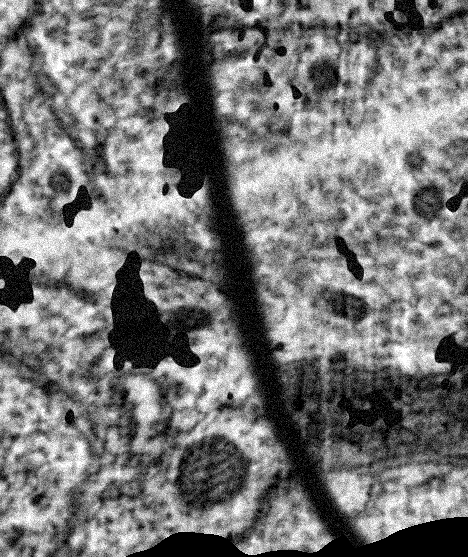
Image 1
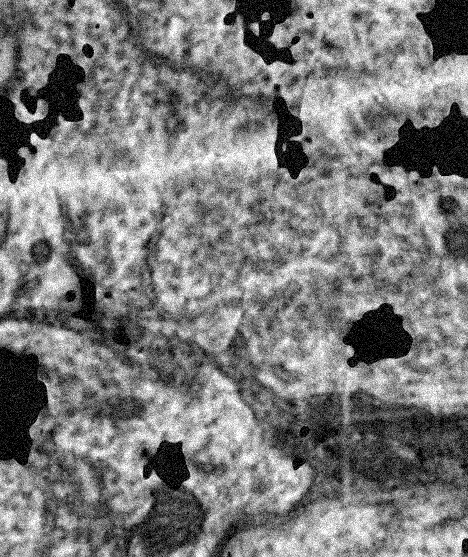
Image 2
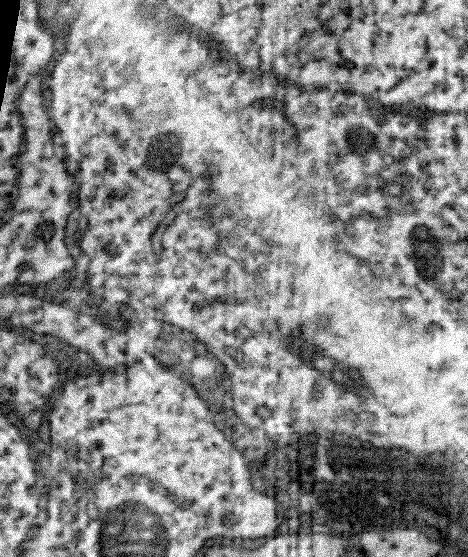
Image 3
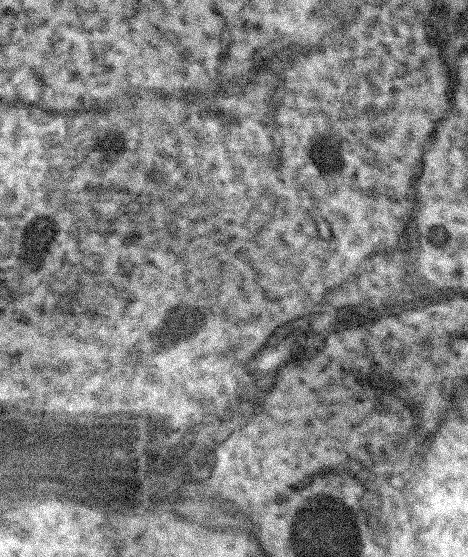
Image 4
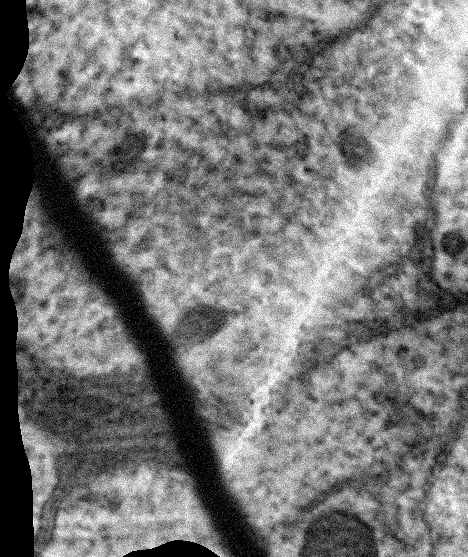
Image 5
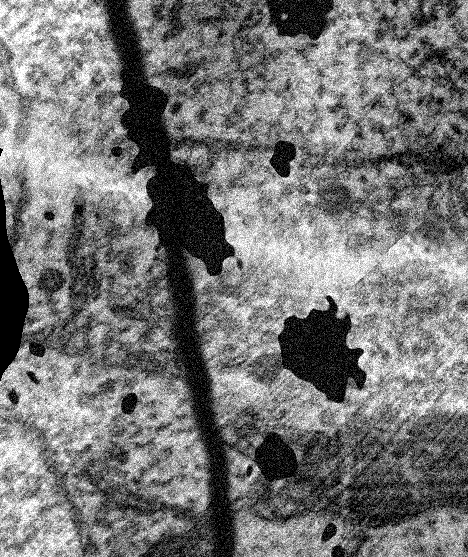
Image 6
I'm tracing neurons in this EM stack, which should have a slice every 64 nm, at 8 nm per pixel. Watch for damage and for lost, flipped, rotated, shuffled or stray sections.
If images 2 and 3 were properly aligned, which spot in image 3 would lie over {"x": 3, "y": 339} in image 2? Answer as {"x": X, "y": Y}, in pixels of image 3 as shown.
{"x": 3, "y": 314}

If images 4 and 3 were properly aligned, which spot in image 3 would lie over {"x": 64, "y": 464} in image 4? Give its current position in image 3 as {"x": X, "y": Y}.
{"x": 397, "y": 488}

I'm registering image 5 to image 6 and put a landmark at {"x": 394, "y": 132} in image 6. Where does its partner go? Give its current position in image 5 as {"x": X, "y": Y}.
{"x": 73, "y": 89}

